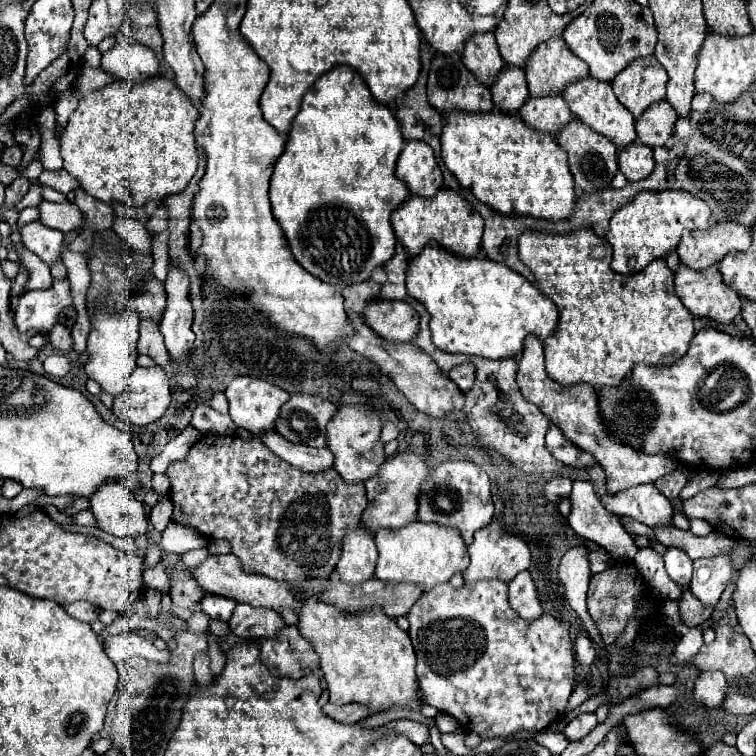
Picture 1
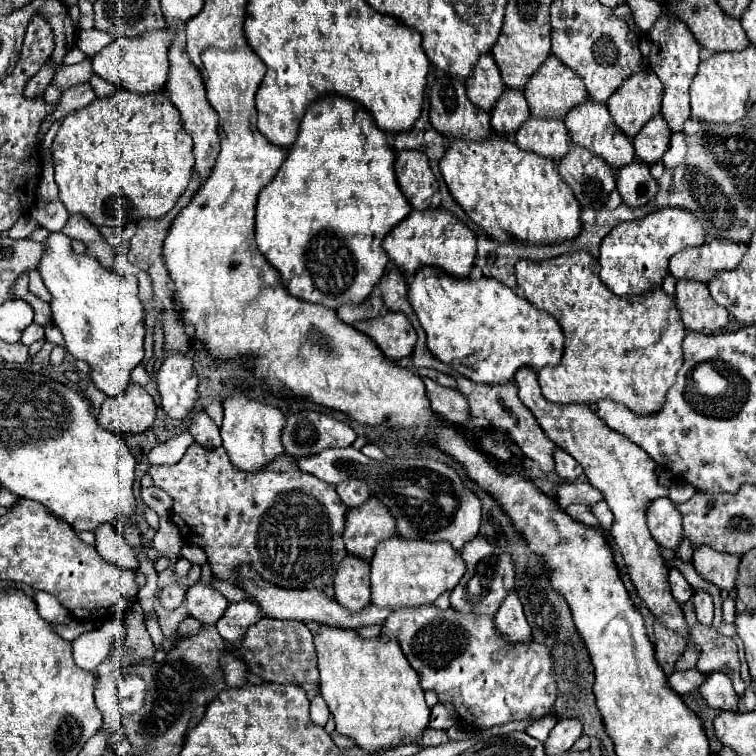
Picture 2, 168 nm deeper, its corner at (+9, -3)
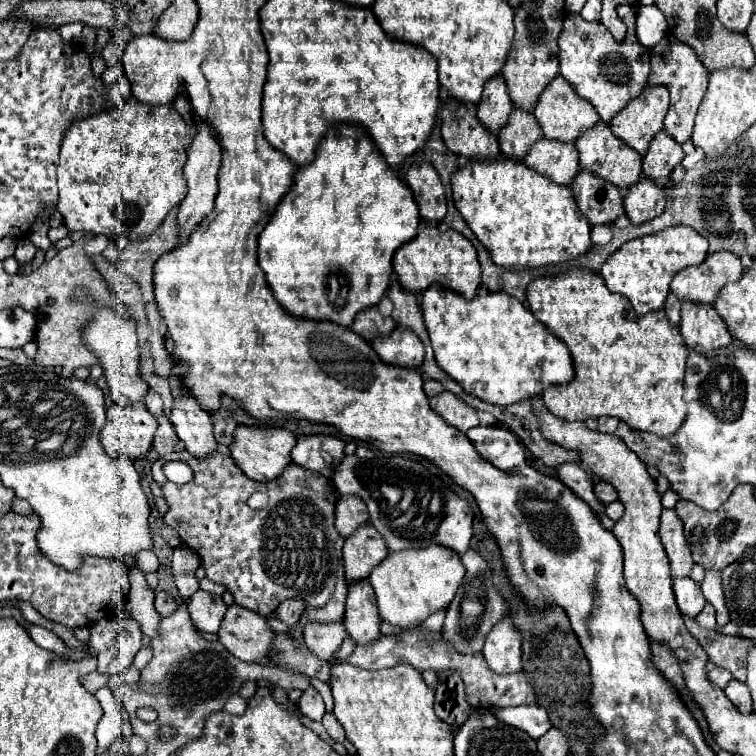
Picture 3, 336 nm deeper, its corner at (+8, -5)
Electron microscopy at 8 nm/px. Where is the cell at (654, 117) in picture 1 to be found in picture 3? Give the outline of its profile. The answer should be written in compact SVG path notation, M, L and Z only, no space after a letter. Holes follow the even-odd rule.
M662 130L652 138L648 152L642 158L642 172L652 180L664 180L670 176L674 166L680 164L682 158L684 158L684 152L680 144L674 142L672 136L668 136Z

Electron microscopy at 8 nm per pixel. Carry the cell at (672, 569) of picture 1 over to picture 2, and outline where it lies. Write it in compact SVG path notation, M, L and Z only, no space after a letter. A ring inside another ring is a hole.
M671 570L671 572L669 572L669 584L671 584L673 598L675 598L679 604L685 604L687 600L691 600L693 590L691 590L689 582L685 580L685 576L683 576L679 570Z

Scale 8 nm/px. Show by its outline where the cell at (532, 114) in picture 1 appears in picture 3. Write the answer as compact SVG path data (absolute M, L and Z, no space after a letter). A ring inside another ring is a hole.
M540 138L530 146L524 164L558 184L570 184L580 170L578 150L574 148L574 144L548 138Z

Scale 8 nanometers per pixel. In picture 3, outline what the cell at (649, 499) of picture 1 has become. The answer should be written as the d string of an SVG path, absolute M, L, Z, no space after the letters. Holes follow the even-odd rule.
M662 510L660 516L660 540L662 546L668 554L670 560L670 570L672 570L672 578L686 578L692 570L692 556L690 556L690 548L688 542L684 540L684 532L682 532L682 524L680 518L676 516L674 510Z

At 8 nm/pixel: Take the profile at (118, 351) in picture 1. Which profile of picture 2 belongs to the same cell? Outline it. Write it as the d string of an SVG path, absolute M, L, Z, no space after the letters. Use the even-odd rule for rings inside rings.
M63 232L49 234L47 246L49 246L49 252L43 256L39 272L53 298L51 300L53 324L61 330L67 352L73 358L89 362L91 380L95 382L95 386L103 390L107 396L121 396L131 384L131 370L143 360L143 336L145 336L143 316L145 312L137 296L137 278L135 276L121 278L113 274L111 270L103 268L93 256L73 254L69 248L69 240L63 236Z

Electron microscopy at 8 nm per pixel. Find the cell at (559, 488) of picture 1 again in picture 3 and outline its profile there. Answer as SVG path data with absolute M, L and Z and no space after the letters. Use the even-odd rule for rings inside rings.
M598 482L598 484L594 486L594 494L596 494L596 498L598 498L602 504L610 504L610 502L614 502L614 500L618 498L616 490L614 490L608 482Z

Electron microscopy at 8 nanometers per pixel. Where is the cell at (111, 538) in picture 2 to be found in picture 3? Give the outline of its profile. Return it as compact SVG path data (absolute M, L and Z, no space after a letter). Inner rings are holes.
M132 566L129 571L130 590L126 596L124 610L130 618L134 618L146 636L154 638L158 632L160 614L154 610L154 590L148 588L144 580L144 572L138 566Z

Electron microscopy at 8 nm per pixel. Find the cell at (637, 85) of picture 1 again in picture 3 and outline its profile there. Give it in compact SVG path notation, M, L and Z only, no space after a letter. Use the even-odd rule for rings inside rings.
M646 86L638 98L630 100L620 114L610 122L614 136L634 148L638 154L646 154L652 136L662 130L662 122L668 110L668 90L662 86Z

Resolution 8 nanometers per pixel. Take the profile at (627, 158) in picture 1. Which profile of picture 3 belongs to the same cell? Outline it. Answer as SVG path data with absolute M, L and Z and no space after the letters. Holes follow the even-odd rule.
M642 176L634 186L626 190L624 208L632 224L642 224L646 220L652 220L654 216L660 216L664 206L664 188L660 188L654 180L648 180L646 176Z

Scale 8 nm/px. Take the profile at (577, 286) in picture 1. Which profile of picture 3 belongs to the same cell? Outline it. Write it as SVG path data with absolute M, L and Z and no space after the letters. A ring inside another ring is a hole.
M572 268L570 272L566 274L558 274L558 276L544 276L544 278L536 278L528 284L528 290L526 290L526 298L528 298L528 304L530 304L530 310L534 312L534 316L546 324L562 342L566 342L568 350L570 350L570 356L572 356L572 362L574 362L574 380L568 382L566 386L550 386L542 392L542 400L546 404L546 408L562 418L562 420L588 420L588 418L600 418L600 416L618 416L620 420L624 420L630 428L636 428L636 430L646 430L646 432L654 432L654 434L660 434L660 436L666 436L666 434L672 434L676 428L680 428L680 424L684 422L684 416L686 416L686 406L684 406L684 370L686 370L686 344L682 340L682 334L678 330L678 326L674 326L666 312L664 310L656 310L656 312L650 312L650 314L644 314L644 316L636 316L632 306L630 304L624 304L622 306L622 296L620 294L612 294L608 292L602 276L598 276L596 272L588 272L588 268Z

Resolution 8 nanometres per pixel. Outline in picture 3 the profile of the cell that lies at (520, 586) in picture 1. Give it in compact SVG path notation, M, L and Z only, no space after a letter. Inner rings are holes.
M504 616L504 620L492 628L482 652L488 666L498 674L522 670L522 634L512 628L510 616Z

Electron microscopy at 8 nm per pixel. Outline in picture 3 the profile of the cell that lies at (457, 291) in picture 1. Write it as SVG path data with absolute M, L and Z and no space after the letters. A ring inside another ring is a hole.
M432 284L420 294L420 310L440 368L466 392L490 404L508 406L542 394L550 384L566 384L574 376L566 344L506 292L486 292L466 300Z

